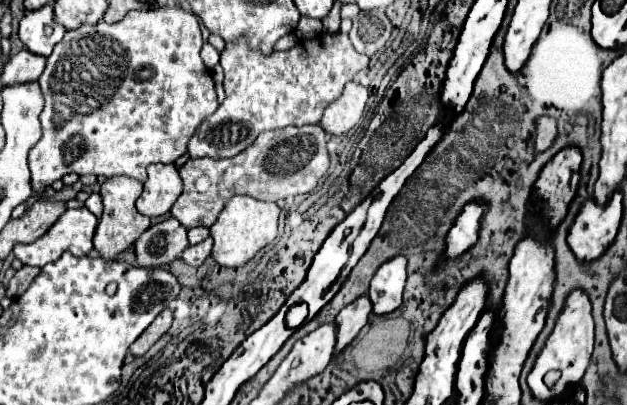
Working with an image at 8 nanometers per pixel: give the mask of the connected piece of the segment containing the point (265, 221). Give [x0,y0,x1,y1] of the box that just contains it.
[210,197,280,267]

